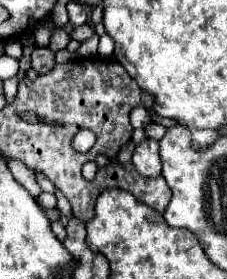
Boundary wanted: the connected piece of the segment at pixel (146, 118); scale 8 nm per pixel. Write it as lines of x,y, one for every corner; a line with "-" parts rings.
138,106
130,112
130,122
134,128
146,128
152,122
152,118
150,118
150,112
146,108

